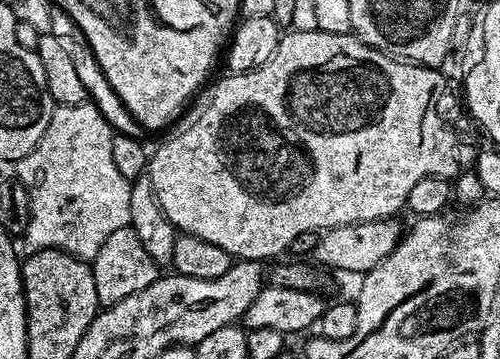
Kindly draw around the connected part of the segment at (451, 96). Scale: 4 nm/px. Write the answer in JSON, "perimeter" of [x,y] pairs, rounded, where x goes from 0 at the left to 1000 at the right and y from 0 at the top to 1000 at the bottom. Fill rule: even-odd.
{"perimeter":[[[584,84],[584,86],[578,86],[578,92],[580,92],[580,95],[578,95],[578,100],[576,100],[576,92],[574,92],[574,95],[568,95],[568,97],[562,97],[562,103],[560,103],[560,114],[558,114],[558,117],[556,117],[556,128],[554,128],[554,131],[552,131],[552,136],[550,136],[550,139],[548,139],[548,150],[546,150],[546,153],[544,153],[544,159],[542,159],[542,162],[538,162],[538,164],[536,164],[536,170],[534,170],[534,173],[532,173],[532,175],[530,175],[530,178],[526,178],[526,181],[524,181],[524,184],[516,184],[516,187],[514,187],[514,189],[512,189],[512,192],[510,192],[510,195],[506,195],[506,201],[466,201],[466,203],[462,203],[462,206],[448,206],[448,214],[444,214],[444,217],[442,217],[442,223],[440,223],[440,226],[436,226],[436,228],[434,228],[434,234],[432,234],[432,237],[428,237],[428,240],[426,240],[426,245],[424,245],[424,270],[420,270],[420,273],[418,273],[418,279],[416,279],[416,292],[412,292],[412,295],[410,295],[410,301],[408,301],[408,304],[404,304],[404,306],[402,306],[402,312],[400,312],[400,326],[396,326],[396,329],[394,329],[394,334],[392,334],[392,337],[388,337],[388,340],[386,340],[386,345],[384,345],[384,348],[380,348],[380,351],[378,351],[378,357],[376,357],[376,359],[372,359],[372,362],[370,362],[370,368],[360,368],[360,370],[356,370],[356,373],[354,373],[354,379],[352,379],[352,382],[348,382],[348,384],[346,384],[346,390],[336,390],[336,393],[332,393],[332,396],[330,396],[330,401],[328,401],[328,404],[324,404],[324,407],[322,407],[322,412],[320,412],[320,415],[316,415],[316,418],[314,418],[314,423],[310,423],[310,421],[306,421],[306,423],[304,423],[304,426],[302,426],[302,435],[300,435],[300,443],[298,443],[298,448],[296,448],[296,465],[294,465],[294,471],[292,471],[292,487],[294,487],[294,490],[296,490],[296,493],[298,493],[298,496],[300,496],[300,507],[302,507],[302,510],[304,510],[304,515],[306,515],[306,518],[308,518],[308,540],[310,540],[310,543],[312,543],[312,549],[314,549],[314,552],[316,552],[316,574],[324,574],[324,585],[326,585],[326,588],[328,588],[328,593],[330,593],[330,596],[332,596],[332,607],[340,607],[340,618],[342,618],[342,621],[344,621],[344,627],[346,627],[346,630],[350,630],[350,632],[352,632],[352,635],[354,635],[354,638],[356,638],[356,641],[358,641],[358,643],[360,643],[360,646],[362,646],[362,649],[366,649],[366,655],[370,655],[370,657],[394,657],[394,660],[396,660],[396,663],[404,663],[404,666],[406,666],[406,669],[410,669],[410,671],[412,671],[412,674],[420,674],[420,677],[422,677],[422,680],[426,680],[426,682],[428,682],[428,685],[436,685],[436,688],[438,688],[438,691],[442,691],[442,694],[444,694],[444,696],[452,696],[452,699],[454,699],[454,702],[456,702],[456,705],[460,705],[460,710],[462,710],[462,713],[464,713],[464,716],[466,716],[466,719],[478,719],[478,721],[484,721],[484,724],[518,724],[518,727],[522,727],[522,730],[536,730],[536,727],[542,727],[542,724],[544,724],[544,721],[546,721],[546,719],[552,719],[552,716],[544,716],[544,719],[542,719],[542,713],[552,713],[552,710],[556,710],[556,708],[558,708],[558,702],[570,702],[570,705],[574,705],[574,702],[576,702],[576,699],[578,699],[578,694],[582,694],[582,688],[584,688],[584,682],[586,682],[586,680],[590,680],[590,677],[594,677],[594,671],[598,671],[598,669],[600,669],[600,666],[602,666],[602,663],[608,663],[608,660],[600,660],[600,657],[608,657],[608,655],[612,655],[612,652],[614,652],[614,646],[632,646],[632,643],[634,643],[634,646],[632,646],[632,649],[638,649],[638,646],[640,646],[640,643],[642,643],[642,641],[654,641],[654,638],[660,638],[660,635],[674,635],[674,632],[676,632],[676,630],[692,630],[692,627],[694,627],[694,624],[714,624],[714,621],[716,621],[716,618],[740,618],[740,616],[742,616],[742,613],[772,613],[772,610],[778,610],[778,607],[784,607],[784,604],[790,604],[790,602],[792,602],[792,599],[794,599],[794,593],[792,593],[792,588],[796,588],[796,585],[798,585],[798,579],[802,579],[802,582],[806,582],[806,579],[808,579],[808,577],[810,577],[810,571],[814,571],[814,563],[816,563],[816,554],[818,554],[818,552],[820,552],[820,529],[822,529],[822,526],[824,526],[824,521],[828,521],[828,515],[832,515],[832,510],[834,510],[834,507],[844,507],[844,496],[860,496],[860,493],[862,493],[862,490],[874,490],[874,493],[876,493],[876,496],[884,496],[884,499],[886,499],[886,501],[894,501],[894,504],[902,504],[902,501],[904,501],[904,499],[906,499],[906,496],[910,496],[910,493],[914,493],[914,490],[918,490],[918,487],[920,487],[920,482],[924,482],[924,479],[934,479],[934,476],[938,476],[938,471],[942,471],[942,468],[944,468],[944,465],[946,465],[946,460],[950,460],[950,454],[952,454],[952,440],[954,440],[954,432],[956,432],[956,409],[954,409],[954,412],[952,412],[952,379],[950,379],[950,373],[948,373],[948,370],[944,370],[944,357],[946,357],[946,359],[948,359],[948,345],[946,345],[946,337],[944,337],[944,334],[942,334],[942,331],[940,331],[940,323],[938,323],[938,315],[936,315],[936,312],[934,312],[934,309],[932,309],[932,301],[930,301],[930,292],[928,292],[928,290],[926,290],[926,287],[924,287],[924,279],[922,279],[922,270],[920,270],[920,267],[918,267],[918,265],[914,265],[914,259],[912,259],[912,267],[914,267],[914,270],[912,270],[912,267],[910,267],[910,262],[908,262],[908,259],[904,259],[904,256],[896,256],[896,223],[894,223],[894,217],[892,217],[892,214],[888,214],[888,212],[886,212],[886,206],[884,206],[884,203],[886,203],[886,198],[880,198],[880,195],[874,195],[874,192],[870,192],[870,189],[850,189],[850,187],[848,187],[848,181],[846,181],[846,178],[820,178],[820,175],[816,175],[816,170],[814,170],[814,167],[796,167],[796,164],[792,164],[792,159],[790,159],[790,156],[774,156],[774,153],[772,153],[772,148],[770,148],[770,145],[758,145],[758,142],[756,142],[756,139],[748,139],[748,136],[746,136],[746,134],[742,134],[742,128],[740,128],[740,125],[736,125],[736,123],[734,123],[734,120],[732,120],[732,117],[724,117],[724,114],[722,114],[722,111],[718,111],[718,109],[716,109],[716,106],[714,106],[714,100],[712,100],[712,97],[708,97],[708,95],[706,95],[706,92],[704,92],[704,89],[686,89],[686,92],[684,92],[684,95],[660,95],[660,92],[658,92],[658,89],[644,89],[644,86],[638,86],[638,84],[634,84],[634,86],[628,86],[628,89],[596,89],[596,86],[590,86],[590,84]]]}

